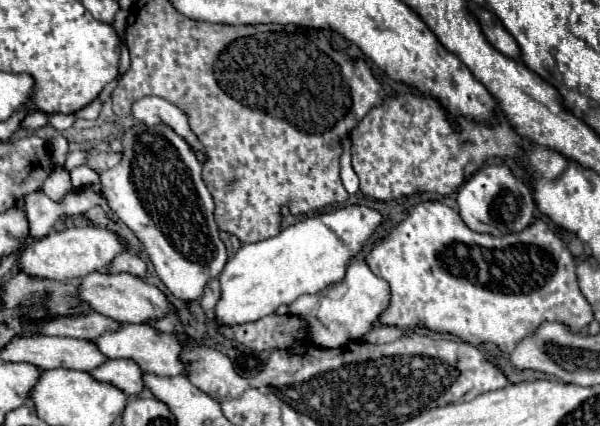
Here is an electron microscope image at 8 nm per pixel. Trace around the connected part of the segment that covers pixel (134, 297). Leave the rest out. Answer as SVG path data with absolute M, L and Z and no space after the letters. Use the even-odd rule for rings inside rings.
M92 272L86 278L82 278L80 284L80 298L84 304L88 304L94 312L100 312L108 318L130 322L130 324L144 324L154 318L164 318L166 314L176 312L176 306L156 288L132 274L110 274L110 272Z

